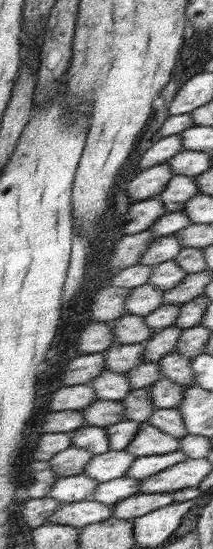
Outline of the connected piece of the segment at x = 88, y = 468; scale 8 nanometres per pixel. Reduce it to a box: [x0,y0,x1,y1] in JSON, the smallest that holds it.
[83,450,136,483]

